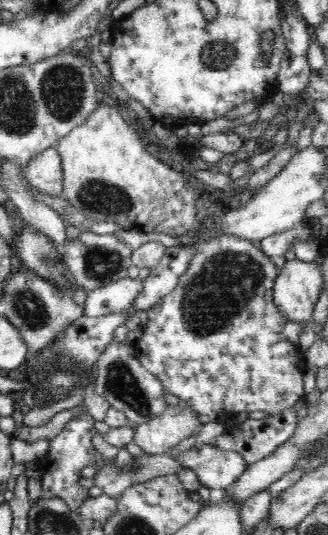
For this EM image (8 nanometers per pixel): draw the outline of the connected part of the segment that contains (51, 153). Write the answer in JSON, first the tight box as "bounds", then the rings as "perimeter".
{"bounds":[24,147,63,197],"perimeter":[[[57,147],[46,149],[32,157],[24,174],[28,182],[39,191],[53,197],[63,196],[62,160]]]}

